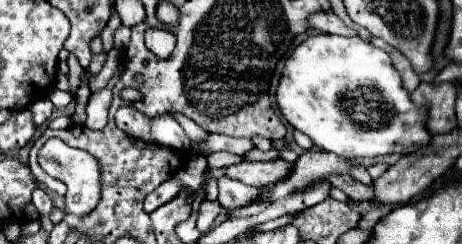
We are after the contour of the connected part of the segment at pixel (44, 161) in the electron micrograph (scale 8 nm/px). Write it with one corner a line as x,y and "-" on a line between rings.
50,138
38,153
38,163
40,167
66,183
66,211
76,213
76,215
86,215
90,213
98,199
100,199
100,171
98,171
98,161
94,155
82,151
82,149
72,148
58,138

